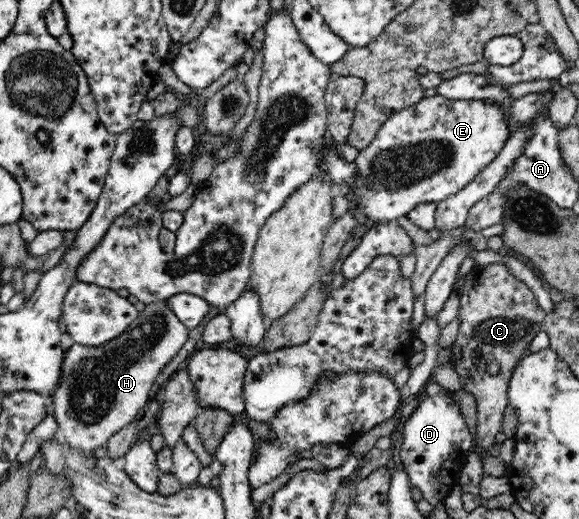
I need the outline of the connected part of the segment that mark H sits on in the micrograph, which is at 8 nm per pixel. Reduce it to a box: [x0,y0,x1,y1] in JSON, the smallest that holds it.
[51,300,188,453]

